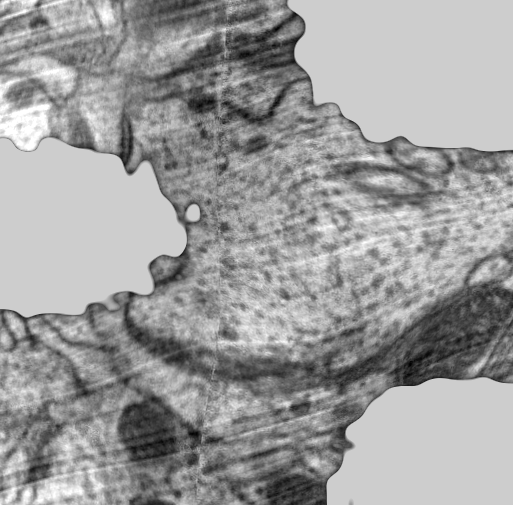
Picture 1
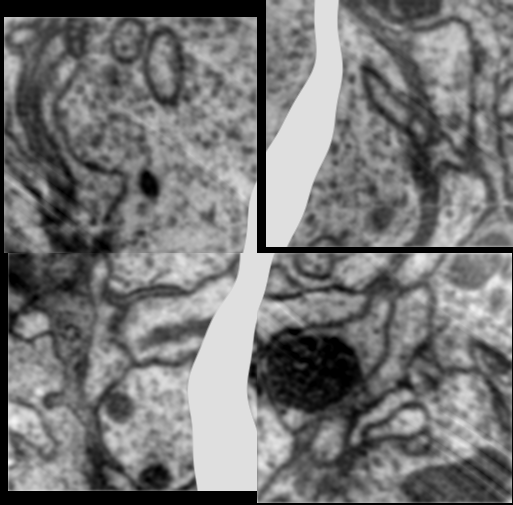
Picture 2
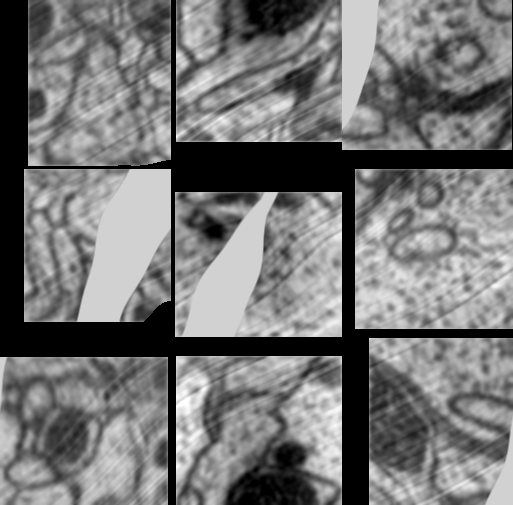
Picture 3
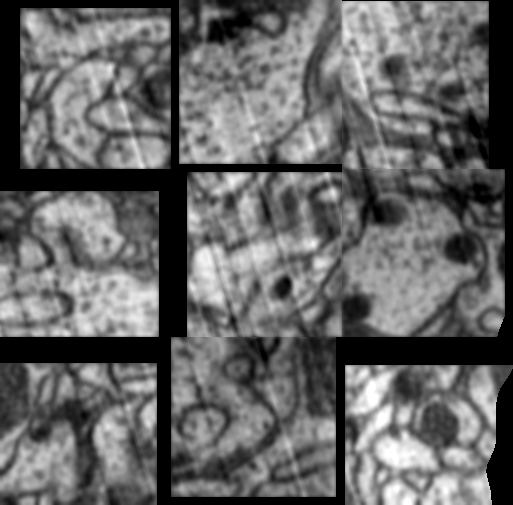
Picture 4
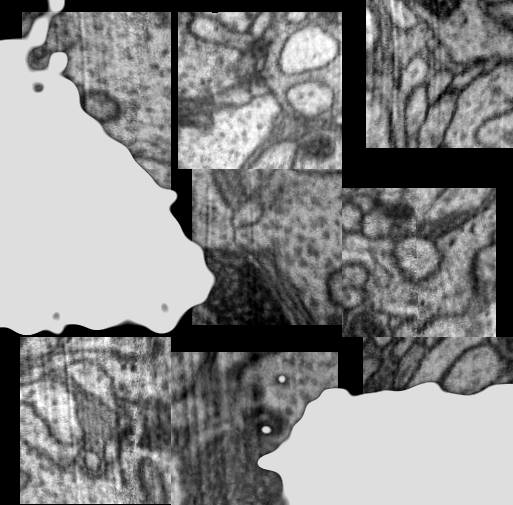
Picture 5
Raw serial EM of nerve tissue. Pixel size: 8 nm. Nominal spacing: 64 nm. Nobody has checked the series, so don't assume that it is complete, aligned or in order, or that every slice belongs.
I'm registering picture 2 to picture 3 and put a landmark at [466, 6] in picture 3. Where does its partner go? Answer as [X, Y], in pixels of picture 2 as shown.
[336, 221]

